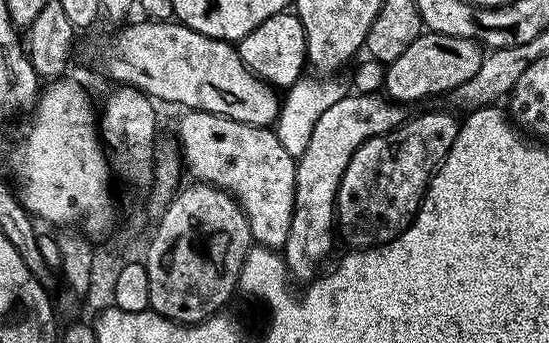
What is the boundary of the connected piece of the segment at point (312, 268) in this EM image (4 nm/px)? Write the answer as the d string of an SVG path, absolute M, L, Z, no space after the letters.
M350 93L336 105L329 106L309 138L308 147L302 155L297 156L296 162L296 197L292 209L292 229L288 229L288 241L283 243L280 254L286 261L286 274L291 280L299 279L302 285L309 284L319 274L318 266L330 255L330 246L336 243L336 216L334 202L338 199L338 186L344 177L344 169L348 169L348 161L352 161L352 153L377 135L395 131L408 118L407 108L401 103L393 102L378 93Z

